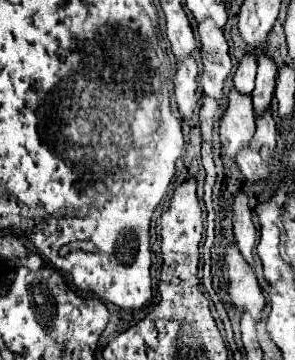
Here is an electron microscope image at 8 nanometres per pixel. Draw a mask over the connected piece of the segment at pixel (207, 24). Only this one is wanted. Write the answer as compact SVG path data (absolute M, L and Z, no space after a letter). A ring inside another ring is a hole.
M205 19L203 23L199 23L197 31L201 41L201 61L203 61L203 73L199 81L207 95L221 99L223 81L231 71L229 47L223 37L223 29L215 27L211 19Z

